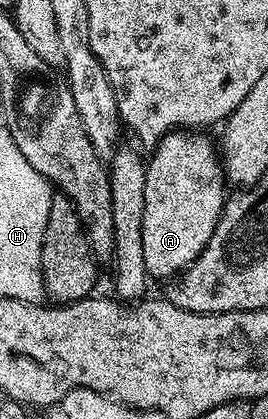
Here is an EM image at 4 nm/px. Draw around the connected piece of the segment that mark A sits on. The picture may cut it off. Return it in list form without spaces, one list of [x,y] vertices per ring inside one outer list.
[[[181,129],[162,137],[146,159],[146,213],[142,213],[142,257],[153,280],[171,280],[200,256],[224,212],[226,176],[214,139],[200,129]]]

